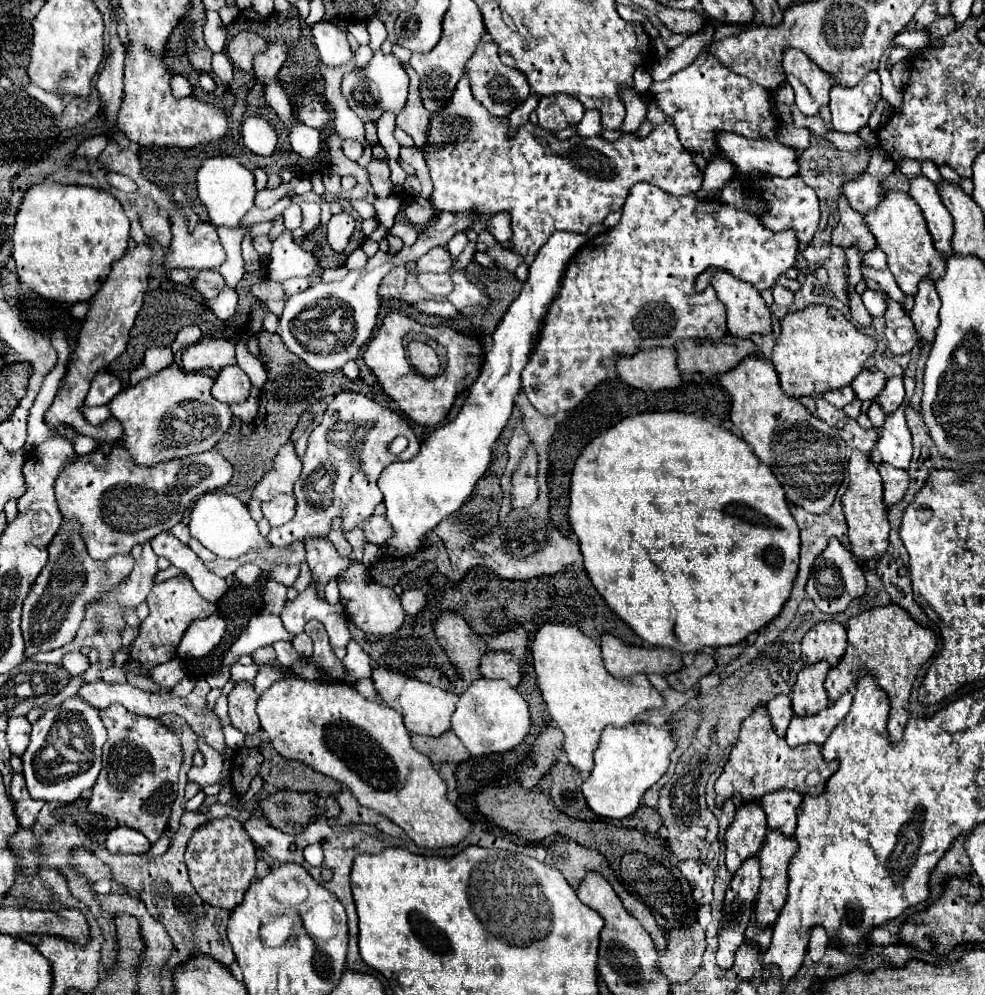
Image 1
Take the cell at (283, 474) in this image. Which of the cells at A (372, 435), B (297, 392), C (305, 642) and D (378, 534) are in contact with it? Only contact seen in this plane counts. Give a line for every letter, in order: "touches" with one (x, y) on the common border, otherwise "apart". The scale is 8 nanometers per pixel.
A: touches (299, 475)
B: touches (273, 458)
C: apart
D: apart

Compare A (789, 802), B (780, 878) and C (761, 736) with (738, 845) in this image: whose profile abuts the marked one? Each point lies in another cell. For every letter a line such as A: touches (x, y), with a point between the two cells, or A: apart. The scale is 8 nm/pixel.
A: touches (764, 815)
B: touches (762, 845)
C: touches (748, 802)

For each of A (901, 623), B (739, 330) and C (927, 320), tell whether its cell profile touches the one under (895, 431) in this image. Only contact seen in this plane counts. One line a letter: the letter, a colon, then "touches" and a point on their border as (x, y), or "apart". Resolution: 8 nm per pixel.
A: apart
B: apart
C: apart

